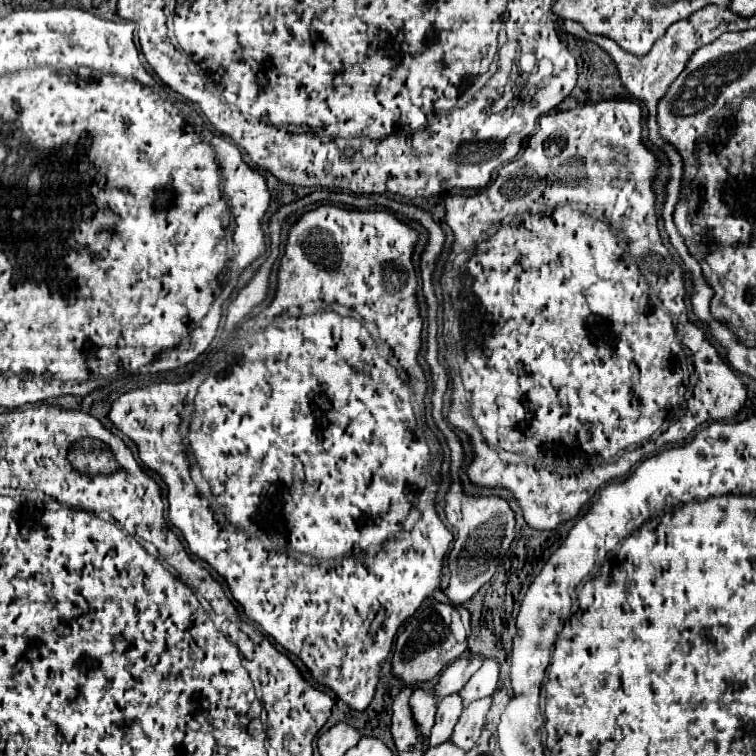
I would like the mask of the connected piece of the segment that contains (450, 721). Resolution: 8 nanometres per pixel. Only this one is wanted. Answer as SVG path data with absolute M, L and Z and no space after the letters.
M448 695L446 699L438 701L438 713L436 713L436 723L432 727L430 733L430 745L440 745L442 741L446 741L452 731L454 731L454 723L458 723L458 715L462 715L464 703L462 699L458 699L458 695Z

